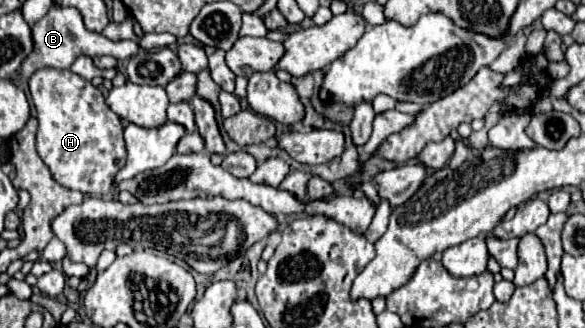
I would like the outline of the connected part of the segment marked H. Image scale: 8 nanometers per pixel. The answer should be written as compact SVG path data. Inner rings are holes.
M41 68L35 70L29 78L31 100L37 110L39 130L37 130L37 152L41 160L49 166L53 178L71 190L79 190L87 196L107 194L113 186L113 176L125 164L125 140L121 138L123 126L119 116L105 104L105 98L99 88L95 88L85 78L77 76L71 70L57 68Z

